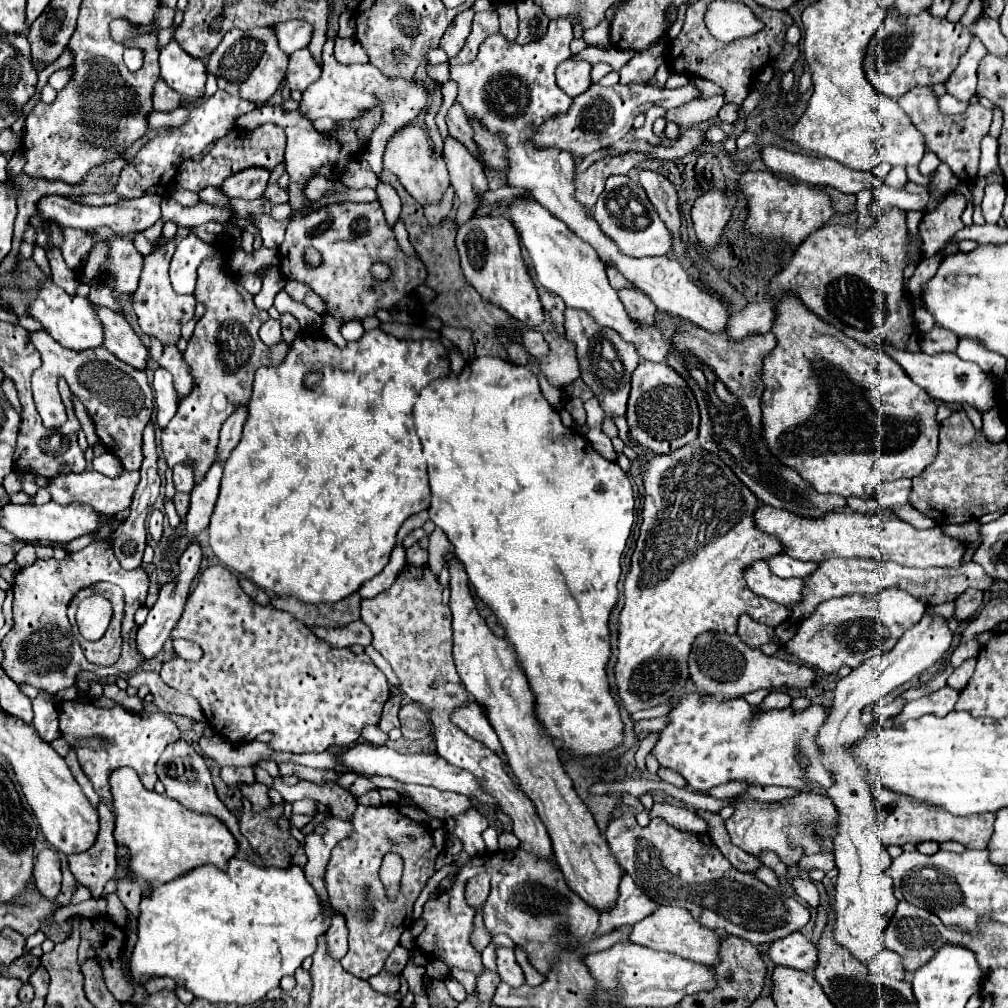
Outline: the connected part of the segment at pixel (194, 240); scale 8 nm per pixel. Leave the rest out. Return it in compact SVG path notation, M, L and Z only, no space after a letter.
M196 235L184 237L176 245L176 253L170 265L170 279L176 293L194 293L198 267L204 257L220 257L224 255L216 245L208 245Z

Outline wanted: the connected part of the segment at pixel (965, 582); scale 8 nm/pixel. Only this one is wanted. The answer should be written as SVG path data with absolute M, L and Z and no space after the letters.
M828 559L822 561L816 569L816 573L808 575L804 579L804 601L800 601L800 605L792 605L790 607L790 615L788 621L790 623L800 623L804 617L812 615L814 609L832 597L844 597L850 593L878 593L882 589L904 589L910 595L914 595L916 599L924 601L924 605L932 607L932 605L942 605L944 601L954 601L958 595L962 595L968 587L976 587L976 589L990 589L992 579L980 569L980 565L976 563L966 563L960 565L956 569L940 569L940 567L932 567L932 569L906 569L900 567L898 563L892 561L874 561L874 559Z

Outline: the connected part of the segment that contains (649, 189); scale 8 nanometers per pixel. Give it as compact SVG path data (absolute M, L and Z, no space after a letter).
M650 169L638 171L638 181L644 187L648 199L656 207L660 219L668 225L668 229L674 233L674 255L678 259L686 257L686 249L680 241L680 215L678 215L678 197L674 185L660 173Z

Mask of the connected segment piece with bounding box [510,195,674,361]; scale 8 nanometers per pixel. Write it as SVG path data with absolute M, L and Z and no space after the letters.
M528 195L512 199L510 219L522 237L522 245L530 253L530 259L536 271L536 281L540 285L544 285L550 293L562 297L566 307L584 309L596 319L598 325L612 327L614 331L618 331L628 343L636 345L636 351L640 357L648 361L664 361L666 353L670 351L670 337L674 333L674 323L672 321L652 323L648 329L642 329L638 323L634 323L626 315L622 301L618 299L616 291L608 283L606 265L600 261L596 251L588 243L576 237L564 225L564 221L548 213L548 209L544 209L540 203L534 201L534 197L528 197Z

